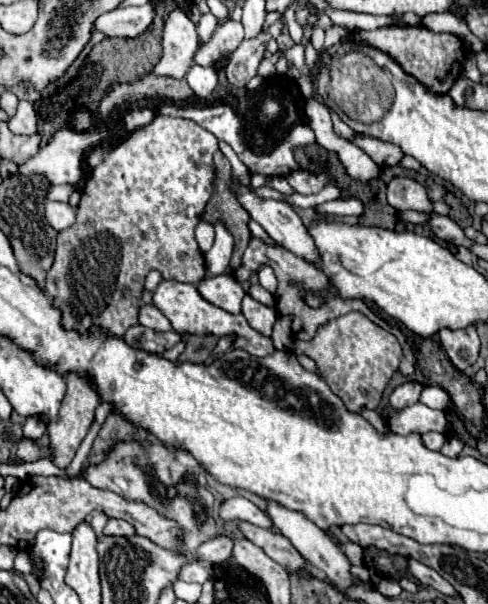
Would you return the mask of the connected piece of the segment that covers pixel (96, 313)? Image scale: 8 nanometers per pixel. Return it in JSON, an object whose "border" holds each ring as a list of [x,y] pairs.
{"border":[[[156,113],[154,119],[146,125],[140,127],[138,131],[130,133],[122,143],[118,145],[102,145],[102,147],[94,147],[94,151],[90,151],[90,155],[86,157],[86,167],[88,167],[88,179],[86,185],[82,189],[82,197],[78,203],[78,213],[76,213],[76,223],[74,227],[68,227],[64,231],[58,233],[56,237],[56,257],[54,263],[48,271],[46,277],[46,293],[50,295],[54,307],[58,307],[58,311],[62,311],[62,327],[66,327],[68,331],[82,331],[82,335],[90,333],[92,327],[104,329],[108,335],[114,337],[122,337],[124,331],[132,325],[138,323],[138,309],[140,309],[140,295],[144,291],[144,279],[146,273],[150,269],[158,269],[162,271],[164,279],[178,279],[178,281],[186,281],[186,283],[198,283],[204,277],[204,257],[198,249],[198,243],[194,239],[194,227],[200,221],[200,215],[212,195],[212,177],[214,177],[214,167],[212,167],[212,155],[218,149],[218,139],[214,135],[210,135],[210,131],[198,127],[198,123],[190,121],[190,119],[178,119],[178,117],[170,117],[170,115],[162,115]]]}

